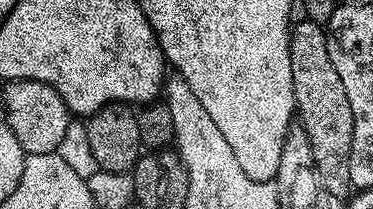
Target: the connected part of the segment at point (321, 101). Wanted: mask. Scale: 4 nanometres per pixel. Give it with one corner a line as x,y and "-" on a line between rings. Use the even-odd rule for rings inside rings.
299,19
290,29
290,57
292,58
292,86
296,101
296,116
302,129
312,142
312,158
322,172
327,190
347,187
350,184
348,158
352,150
352,106
348,106
348,94
332,58
328,58
326,30
315,20

